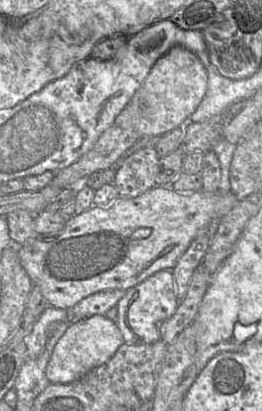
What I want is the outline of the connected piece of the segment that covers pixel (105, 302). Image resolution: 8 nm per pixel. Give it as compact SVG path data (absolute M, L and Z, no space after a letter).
M121 289L107 290L91 294L79 301L69 310L70 321L81 320L94 315L106 316L110 308L116 307L125 291Z

